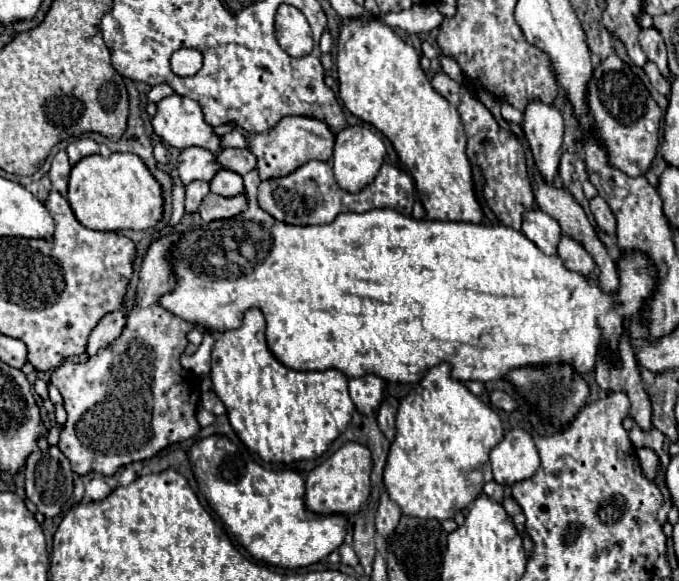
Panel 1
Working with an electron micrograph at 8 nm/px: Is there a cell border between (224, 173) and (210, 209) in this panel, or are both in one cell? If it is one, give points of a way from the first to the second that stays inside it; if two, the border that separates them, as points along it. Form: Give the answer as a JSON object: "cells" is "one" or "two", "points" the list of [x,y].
{"cells":"two","points":[[210,191],[214,192],[215,194],[220,194],[221,196],[226,197],[237,196],[238,193],[244,191]]}

